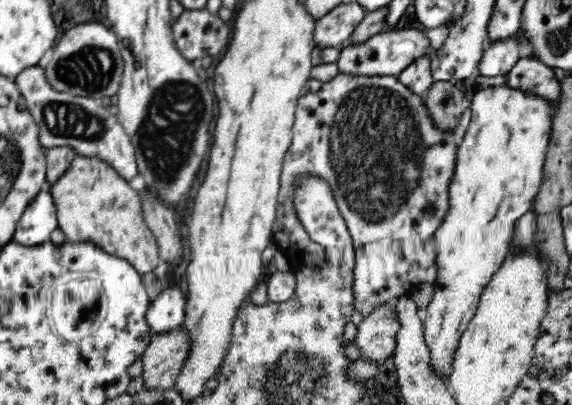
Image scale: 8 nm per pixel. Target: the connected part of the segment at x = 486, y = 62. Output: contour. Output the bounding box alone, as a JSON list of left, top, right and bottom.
[476,36,519,77]

